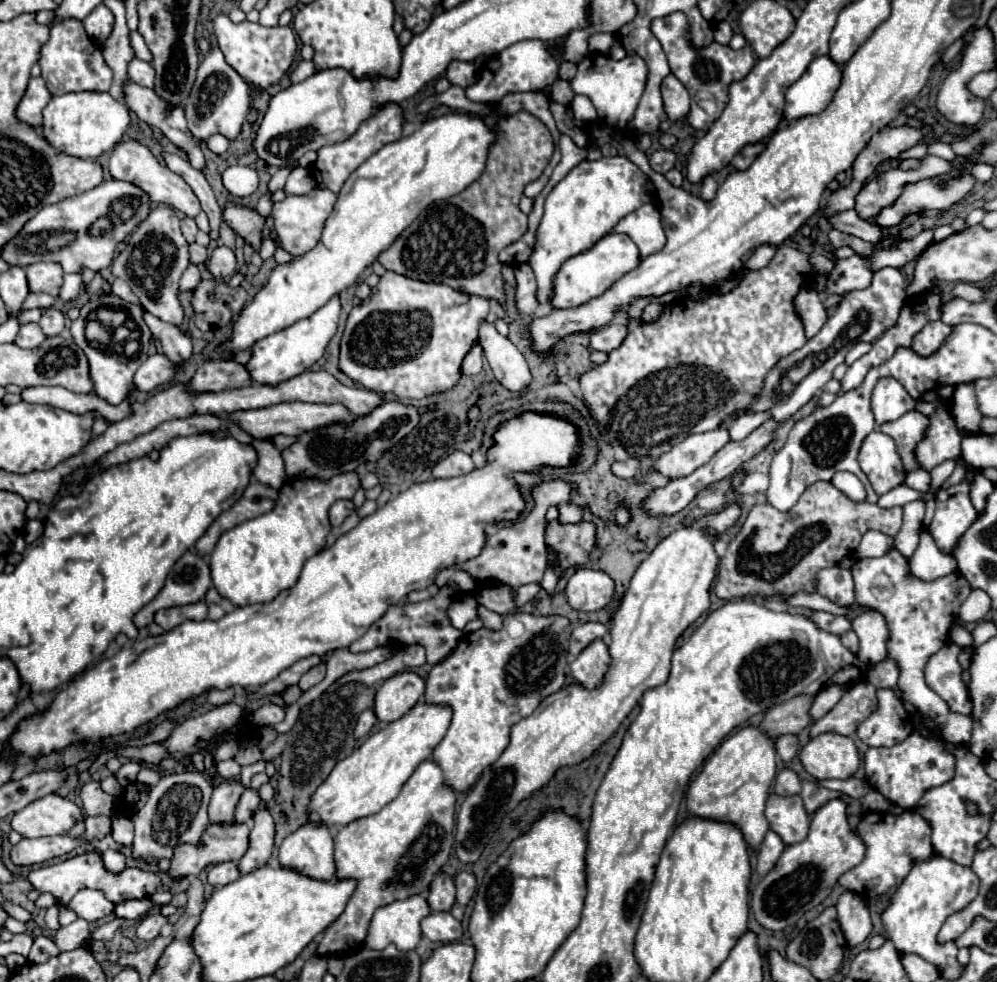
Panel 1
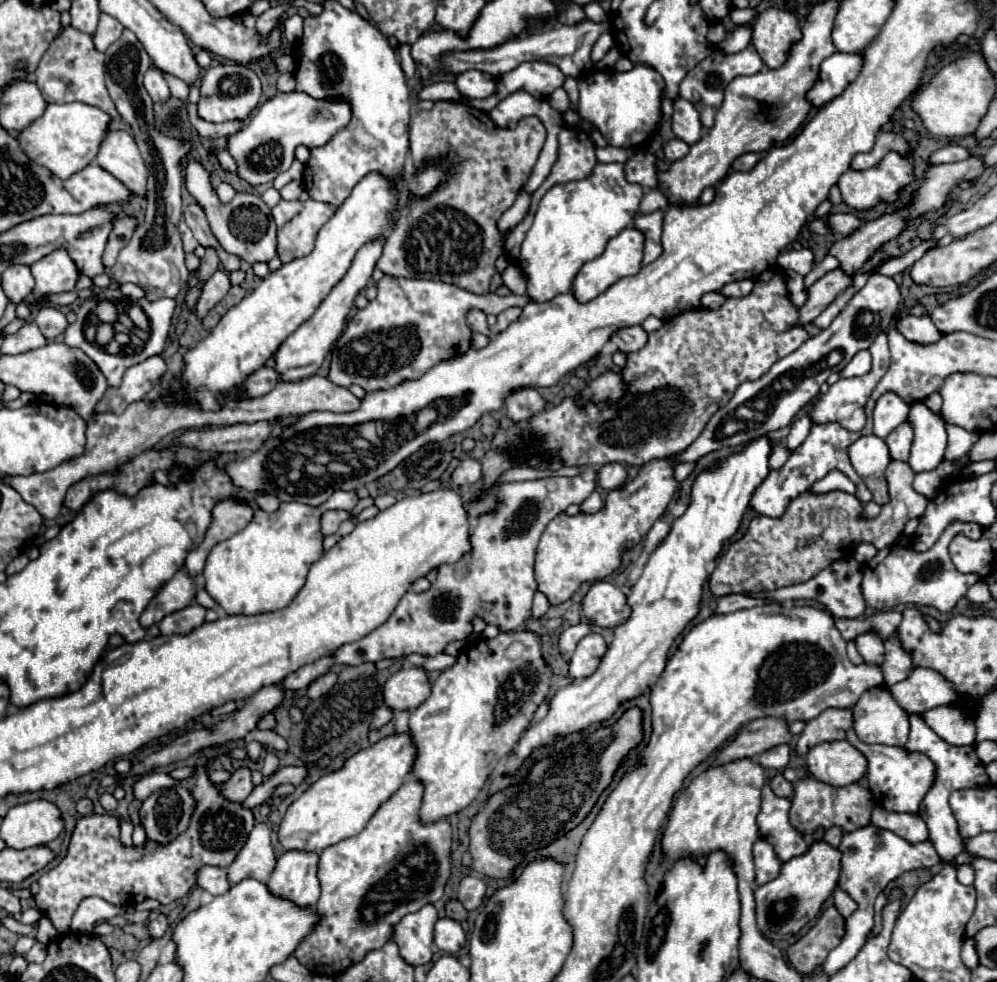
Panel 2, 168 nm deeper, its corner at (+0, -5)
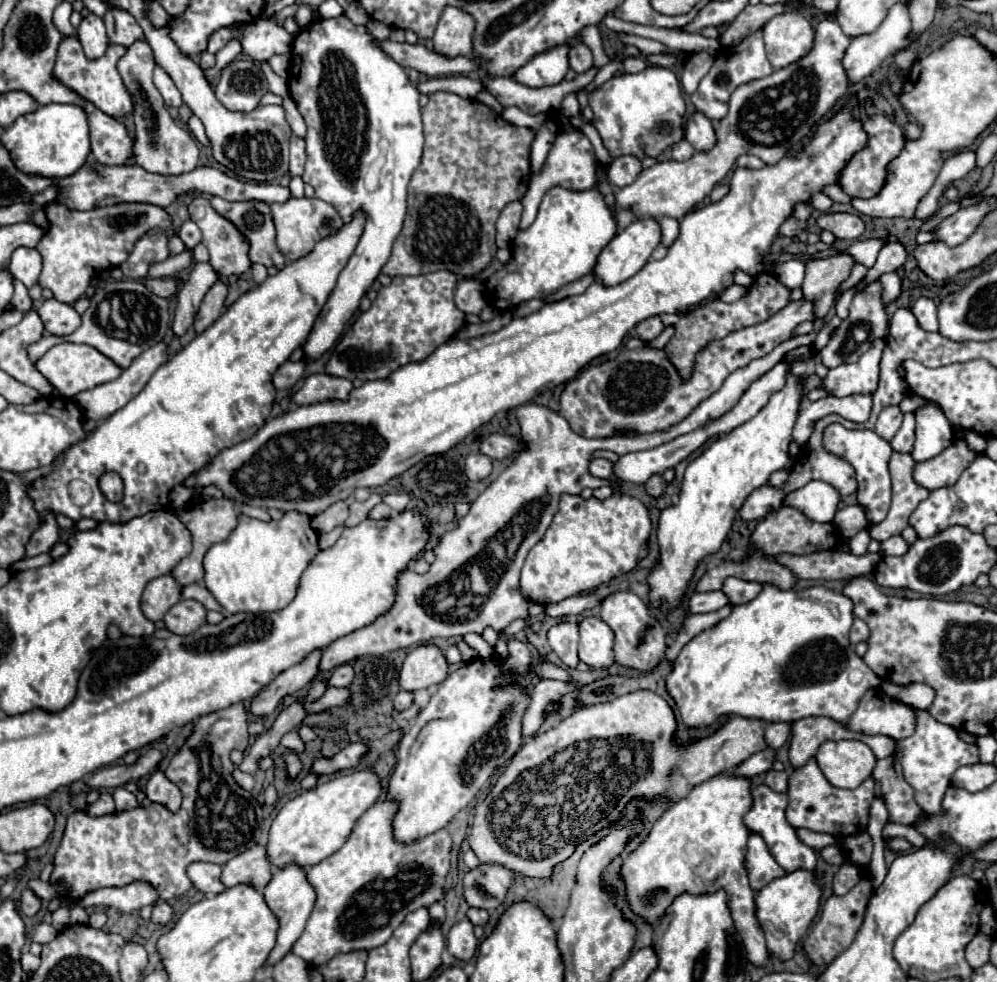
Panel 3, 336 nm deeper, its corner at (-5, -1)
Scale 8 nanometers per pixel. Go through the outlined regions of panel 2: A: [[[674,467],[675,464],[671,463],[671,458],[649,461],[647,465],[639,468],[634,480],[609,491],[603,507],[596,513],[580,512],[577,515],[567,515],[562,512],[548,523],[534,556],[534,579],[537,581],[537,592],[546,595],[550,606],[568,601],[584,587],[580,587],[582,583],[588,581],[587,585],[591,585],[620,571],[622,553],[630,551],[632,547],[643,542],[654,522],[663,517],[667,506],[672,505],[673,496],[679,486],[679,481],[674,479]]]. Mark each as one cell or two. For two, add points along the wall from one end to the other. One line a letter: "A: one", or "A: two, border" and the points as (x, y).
A: one

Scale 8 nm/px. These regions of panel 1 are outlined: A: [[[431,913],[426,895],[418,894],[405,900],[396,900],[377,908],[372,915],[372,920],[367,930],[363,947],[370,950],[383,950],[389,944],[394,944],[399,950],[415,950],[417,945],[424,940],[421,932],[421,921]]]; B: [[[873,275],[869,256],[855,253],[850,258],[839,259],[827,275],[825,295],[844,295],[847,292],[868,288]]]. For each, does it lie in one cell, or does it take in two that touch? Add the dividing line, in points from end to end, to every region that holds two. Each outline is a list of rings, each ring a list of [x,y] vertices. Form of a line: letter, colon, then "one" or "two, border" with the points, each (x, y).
A: one
B: one

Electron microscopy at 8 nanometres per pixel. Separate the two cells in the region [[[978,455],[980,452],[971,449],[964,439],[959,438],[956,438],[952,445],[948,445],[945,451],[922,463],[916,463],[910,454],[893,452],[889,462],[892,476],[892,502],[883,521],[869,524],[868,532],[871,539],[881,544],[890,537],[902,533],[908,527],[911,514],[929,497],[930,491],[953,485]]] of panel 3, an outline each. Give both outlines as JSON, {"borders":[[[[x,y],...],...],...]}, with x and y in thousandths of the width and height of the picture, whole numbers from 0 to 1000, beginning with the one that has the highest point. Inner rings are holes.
{"borders":[[[[959,446],[955,453],[936,467],[919,471],[918,491],[932,500],[956,494],[981,463],[983,460],[974,457],[967,447]]],[[[894,462],[895,511],[886,531],[872,534],[871,538],[874,549],[882,554],[905,543],[911,537],[914,523],[932,506],[933,500],[918,491],[918,474],[919,469],[913,462]]]]}

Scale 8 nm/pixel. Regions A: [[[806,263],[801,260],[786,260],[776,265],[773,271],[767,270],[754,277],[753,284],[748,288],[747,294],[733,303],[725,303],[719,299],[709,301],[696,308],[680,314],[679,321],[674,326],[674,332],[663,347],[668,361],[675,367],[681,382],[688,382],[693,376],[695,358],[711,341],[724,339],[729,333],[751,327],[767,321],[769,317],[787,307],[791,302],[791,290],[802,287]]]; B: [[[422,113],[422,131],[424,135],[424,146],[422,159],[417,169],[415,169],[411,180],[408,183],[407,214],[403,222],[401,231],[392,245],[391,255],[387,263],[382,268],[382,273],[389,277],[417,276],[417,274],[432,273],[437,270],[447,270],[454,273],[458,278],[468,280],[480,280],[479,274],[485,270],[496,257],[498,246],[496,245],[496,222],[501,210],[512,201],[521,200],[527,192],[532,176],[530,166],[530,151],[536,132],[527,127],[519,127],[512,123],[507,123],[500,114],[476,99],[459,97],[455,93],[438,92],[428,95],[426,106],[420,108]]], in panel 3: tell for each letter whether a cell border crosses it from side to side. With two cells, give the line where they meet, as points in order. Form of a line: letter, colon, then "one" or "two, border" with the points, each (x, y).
A: two, border (773, 271), (778, 279), (791, 289)
B: one

